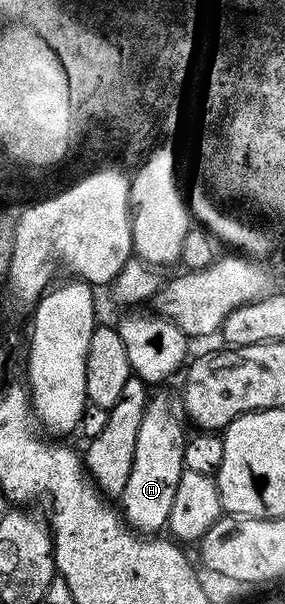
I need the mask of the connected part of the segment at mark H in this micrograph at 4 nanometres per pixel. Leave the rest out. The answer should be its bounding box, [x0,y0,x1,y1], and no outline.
[118,395,186,534]

